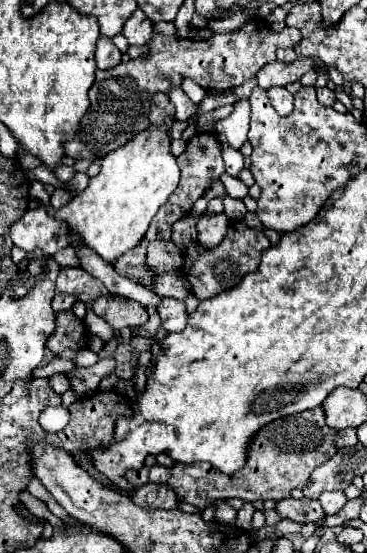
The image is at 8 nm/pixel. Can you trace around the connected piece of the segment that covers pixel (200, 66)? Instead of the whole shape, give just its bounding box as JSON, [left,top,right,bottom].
[63,21,301,159]

